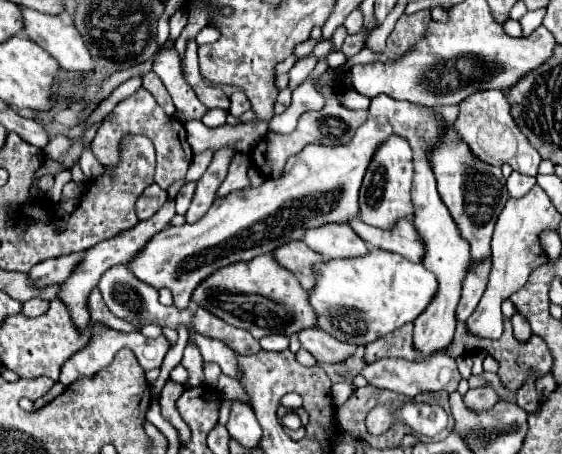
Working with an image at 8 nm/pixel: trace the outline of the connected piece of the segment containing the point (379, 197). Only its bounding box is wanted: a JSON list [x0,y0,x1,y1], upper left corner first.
[359,136,413,230]

